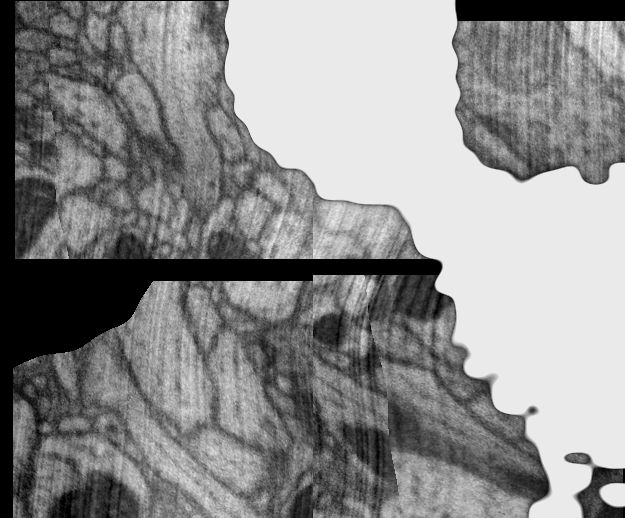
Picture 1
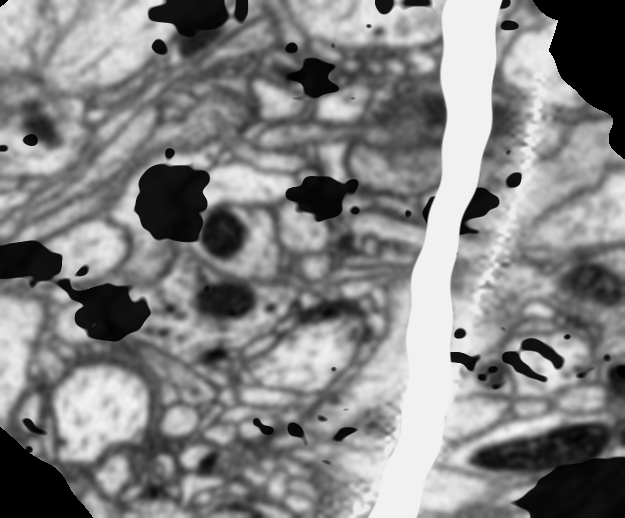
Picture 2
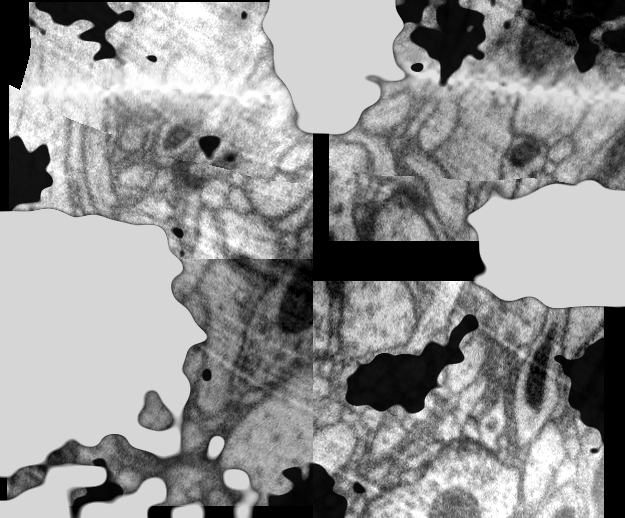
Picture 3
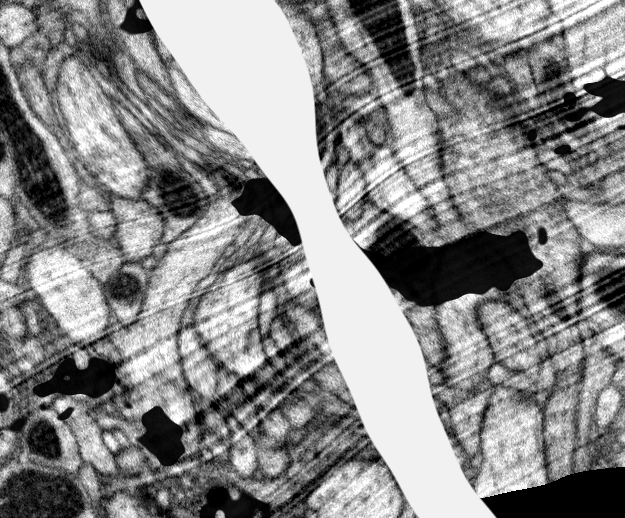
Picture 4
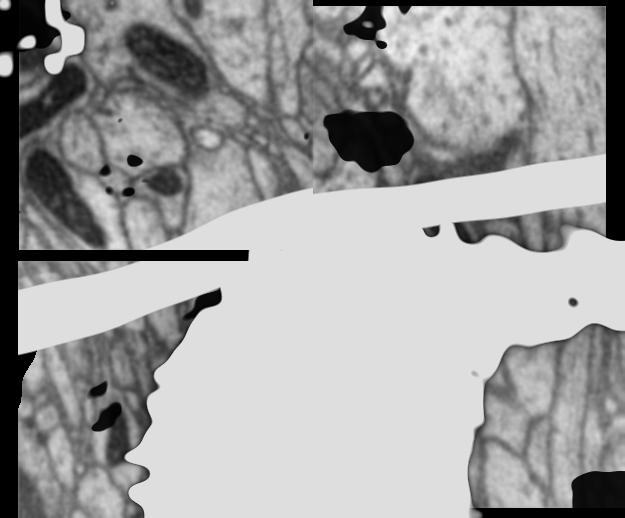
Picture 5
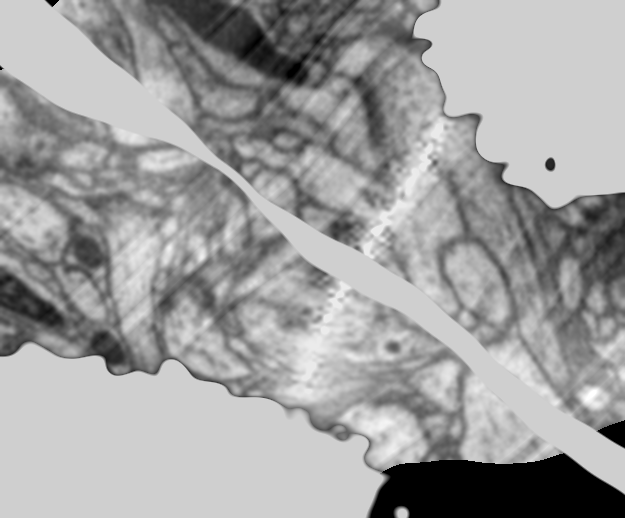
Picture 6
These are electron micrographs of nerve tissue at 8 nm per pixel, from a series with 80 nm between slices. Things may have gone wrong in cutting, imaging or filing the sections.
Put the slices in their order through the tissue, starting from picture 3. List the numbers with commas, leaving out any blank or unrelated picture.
3, 5, 2, 6, 4, 1

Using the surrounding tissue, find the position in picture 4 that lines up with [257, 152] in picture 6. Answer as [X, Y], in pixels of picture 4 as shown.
[354, 137]

